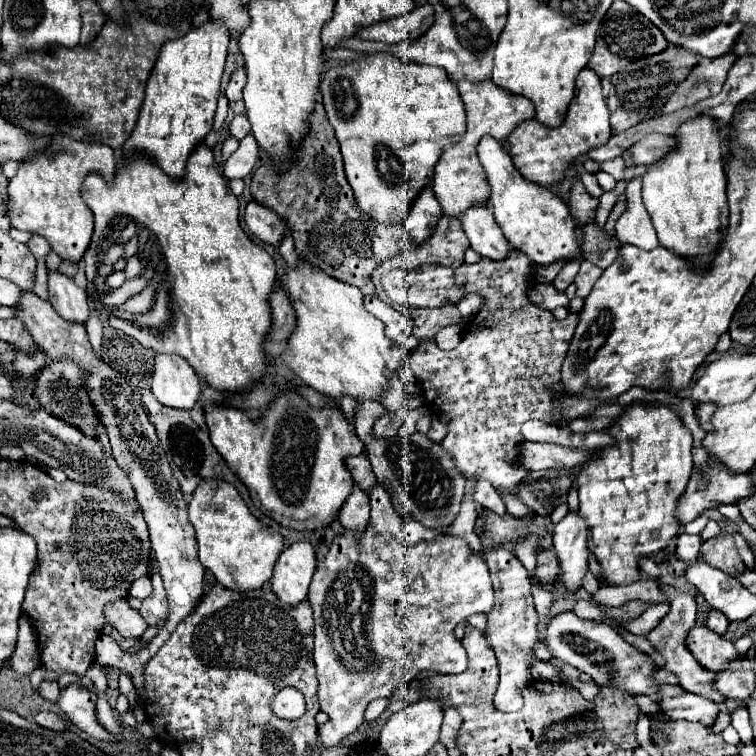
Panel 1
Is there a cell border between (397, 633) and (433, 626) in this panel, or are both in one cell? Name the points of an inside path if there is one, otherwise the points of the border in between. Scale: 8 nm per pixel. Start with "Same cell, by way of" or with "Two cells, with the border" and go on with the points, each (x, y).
Same cell, by way of (418, 631)

